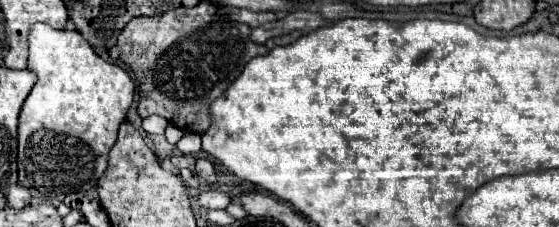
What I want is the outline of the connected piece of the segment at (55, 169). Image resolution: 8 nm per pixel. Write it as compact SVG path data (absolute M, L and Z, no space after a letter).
M40 22L34 24L30 28L30 34L28 34L28 70L32 70L38 76L38 80L36 80L30 96L26 98L26 102L22 106L22 112L20 112L20 124L18 124L18 176L20 176L20 186L32 190L38 198L48 200L48 202L60 202L70 192L88 192L88 190L92 190L96 186L98 178L106 170L108 152L110 152L110 148L116 142L118 126L124 122L126 112L128 112L128 108L132 104L132 98L134 98L134 82L132 82L132 78L120 66L102 60L92 50L92 46L86 44L86 40L82 38L82 34L78 34L76 30L56 30L52 26L40 24Z

